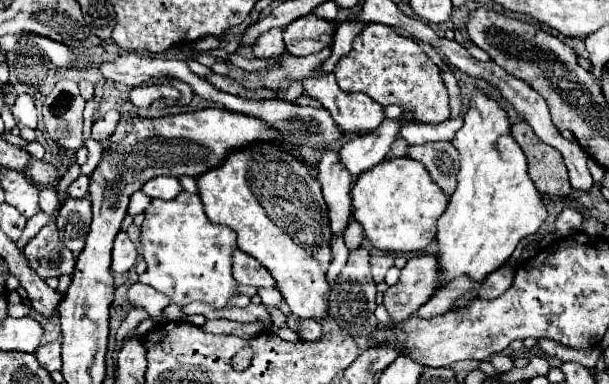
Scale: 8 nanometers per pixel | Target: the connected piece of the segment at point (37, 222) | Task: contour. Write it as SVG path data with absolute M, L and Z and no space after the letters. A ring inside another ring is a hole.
M38 213L34 217L28 219L24 233L22 234L20 239L16 241L18 248L24 249L26 243L28 243L28 241L32 237L34 237L41 230L41 228L47 224L47 222L55 221L56 218L57 218L56 215L50 216L47 215L46 213L40 213L39 215Z

